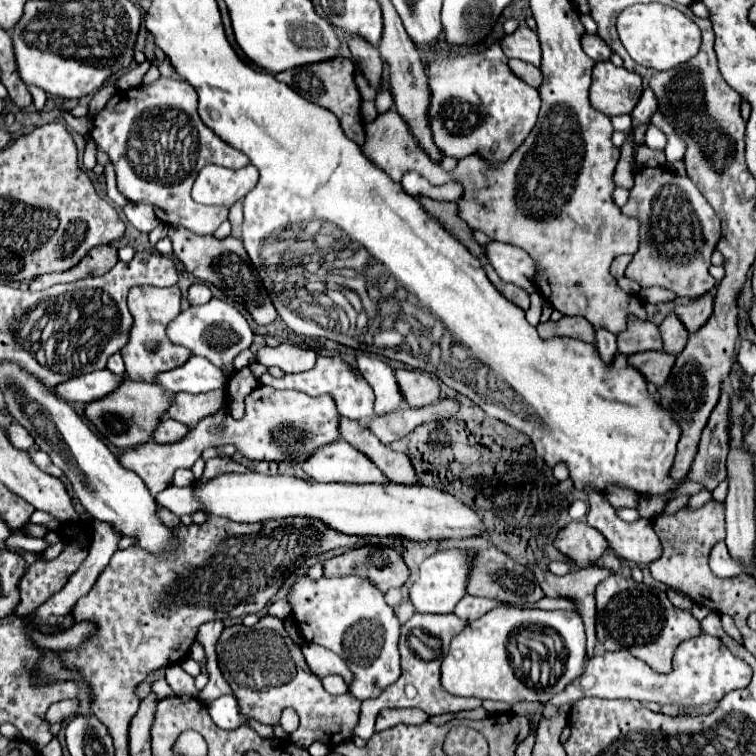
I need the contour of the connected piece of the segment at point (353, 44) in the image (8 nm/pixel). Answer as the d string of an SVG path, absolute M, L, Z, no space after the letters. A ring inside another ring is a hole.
M351 35L347 39L347 45L349 45L349 51L353 53L355 61L359 63L359 69L367 77L367 81L373 87L379 87L381 77L383 77L383 61L381 61L381 55L379 55L377 47L373 47L371 43L363 41L357 35Z

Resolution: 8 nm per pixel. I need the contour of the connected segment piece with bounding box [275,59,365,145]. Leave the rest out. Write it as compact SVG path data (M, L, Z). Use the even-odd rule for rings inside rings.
M333 59L333 61L323 61L323 63L313 63L313 65L305 65L305 67L297 67L291 71L283 71L277 73L275 77L283 83L287 83L295 93L299 93L303 99L329 109L331 113L337 115L337 119L343 125L343 131L349 139L353 139L355 143L363 145L365 141L365 129L363 129L363 119L361 119L361 95L357 91L355 85L355 65L349 59Z

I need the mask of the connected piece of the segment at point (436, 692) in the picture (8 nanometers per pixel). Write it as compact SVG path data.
M415 613L405 625L401 625L401 641L399 641L399 653L401 653L401 677L389 685L379 697L375 699L367 699L361 705L361 717L359 723L355 725L355 737L361 739L369 739L375 729L375 717L379 715L381 709L385 707L419 707L429 715L441 715L447 711L463 711L463 709L473 709L481 705L481 699L465 699L465 697L455 697L451 693L447 693L439 681L441 673L439 667L443 663L443 659L449 653L449 643L451 639L461 633L465 627L465 623L449 613L449 615L431 615L431 613Z

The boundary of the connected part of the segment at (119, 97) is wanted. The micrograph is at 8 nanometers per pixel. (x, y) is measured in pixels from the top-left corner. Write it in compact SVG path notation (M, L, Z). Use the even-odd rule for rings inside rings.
M159 79L151 85L141 85L127 91L117 91L107 105L93 117L91 139L97 143L101 151L105 151L115 167L117 175L117 189L131 199L133 203L149 203L155 207L157 217L165 225L185 227L197 235L213 235L213 231L227 219L227 209L223 207L205 207L191 199L191 185L197 173L209 165L223 165L223 167L245 167L249 159L243 153L237 153L231 145L219 139L197 115L197 93L187 81L175 79Z

